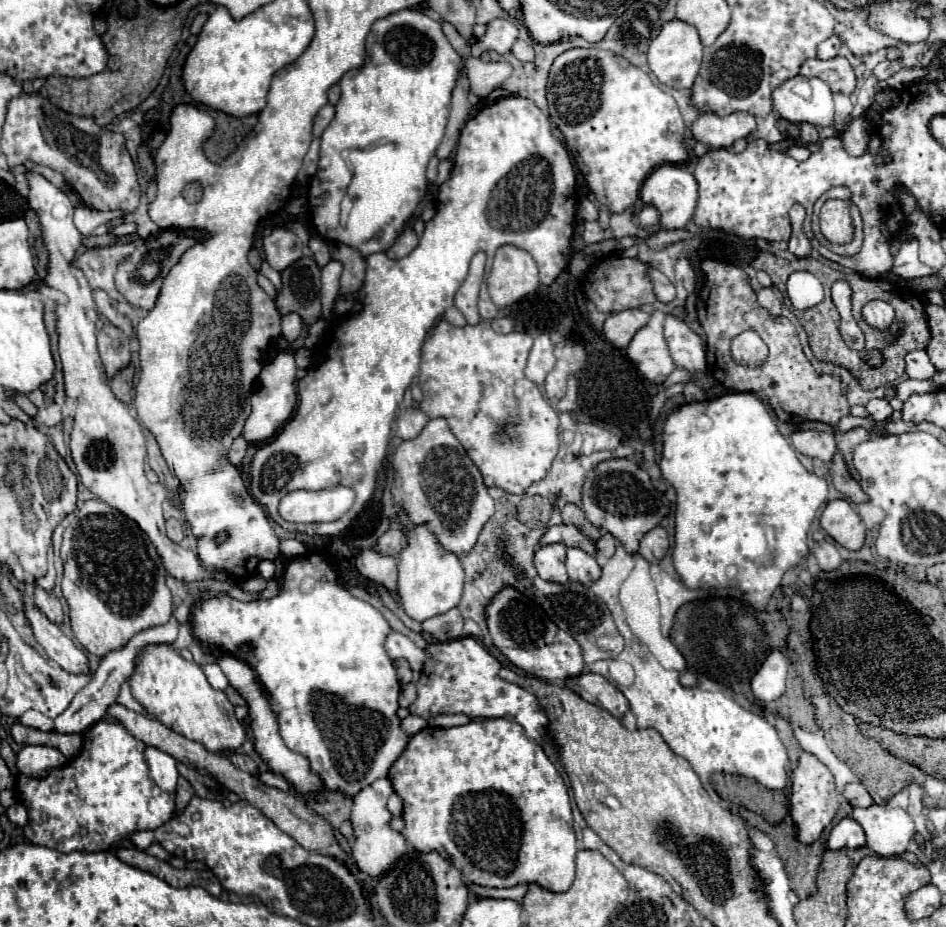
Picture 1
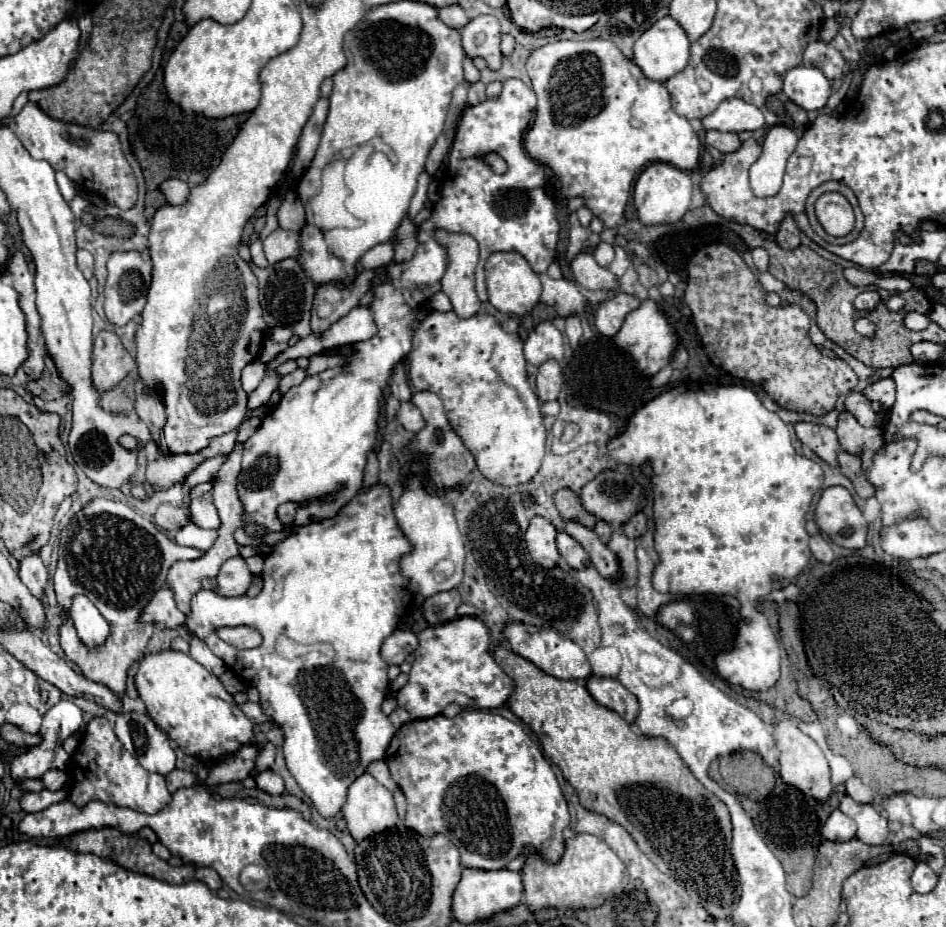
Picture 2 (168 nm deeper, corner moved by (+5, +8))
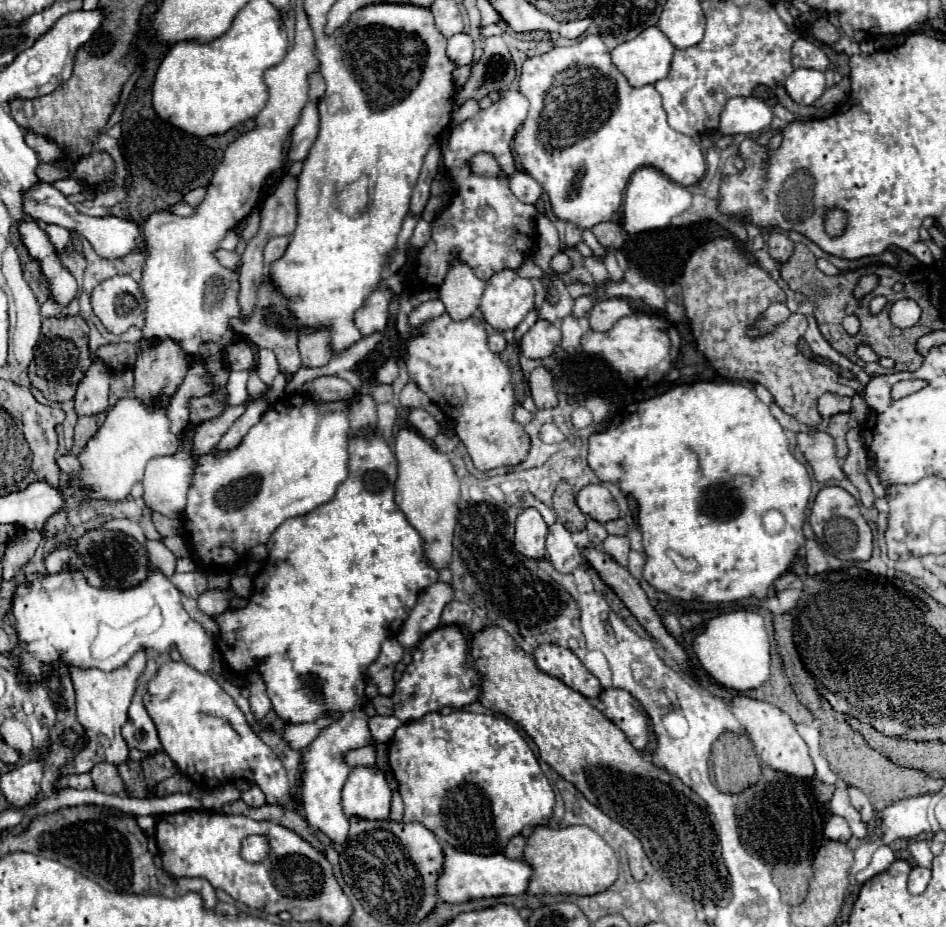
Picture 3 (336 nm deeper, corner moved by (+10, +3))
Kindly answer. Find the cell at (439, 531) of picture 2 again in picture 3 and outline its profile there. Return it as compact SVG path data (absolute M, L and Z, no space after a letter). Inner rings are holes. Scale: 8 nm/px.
M400 428L396 434L394 452L398 458L398 480L396 480L396 504L406 514L408 522L426 542L426 554L434 568L442 570L450 564L452 556L452 534L460 502L460 480L456 476L452 460L438 452L424 436L414 428Z

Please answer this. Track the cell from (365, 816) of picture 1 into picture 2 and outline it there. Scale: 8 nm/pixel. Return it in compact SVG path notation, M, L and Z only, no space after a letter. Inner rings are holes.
M369 773L357 777L349 787L341 813L347 821L347 831L355 841L377 835L377 831L393 829L399 821L391 791L377 783Z

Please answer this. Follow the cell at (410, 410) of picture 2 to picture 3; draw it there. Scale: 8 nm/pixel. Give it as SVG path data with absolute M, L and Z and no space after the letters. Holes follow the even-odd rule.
M412 410L410 412L410 426L416 428L424 438L432 440L440 434L440 424L434 420L434 416L430 412L424 412L424 410Z

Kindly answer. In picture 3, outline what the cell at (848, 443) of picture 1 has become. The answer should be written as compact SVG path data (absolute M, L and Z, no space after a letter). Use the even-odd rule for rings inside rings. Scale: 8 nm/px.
M836 414L836 416L832 416L830 418L830 426L828 426L828 434L836 442L836 456L840 460L846 458L846 454L848 454L846 432L848 432L848 414Z

